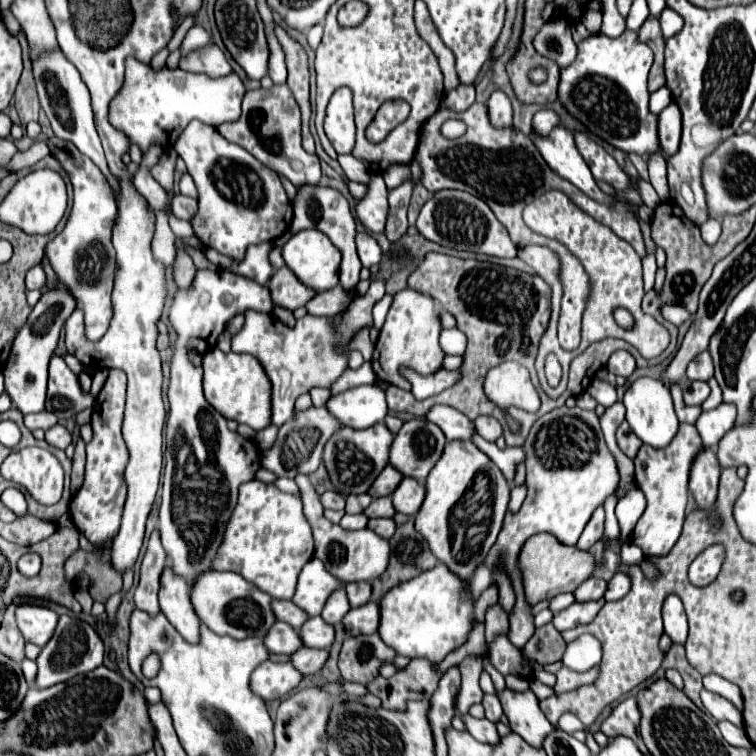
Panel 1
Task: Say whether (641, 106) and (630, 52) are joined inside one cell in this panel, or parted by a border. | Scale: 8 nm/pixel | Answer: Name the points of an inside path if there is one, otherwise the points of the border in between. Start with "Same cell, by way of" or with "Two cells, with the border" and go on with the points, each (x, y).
Same cell, by way of (639, 73)

